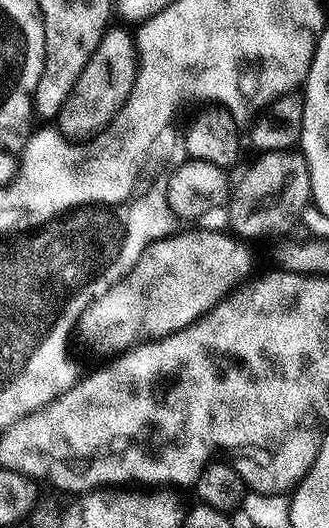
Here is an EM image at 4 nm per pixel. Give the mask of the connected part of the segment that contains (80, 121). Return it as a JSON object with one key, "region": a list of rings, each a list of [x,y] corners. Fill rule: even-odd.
{"region":[[[107,27],[103,32],[100,46],[96,46],[92,58],[88,58],[56,117],[56,127],[67,140],[82,142],[98,135],[114,121],[114,115],[126,105],[128,94],[134,90],[134,80],[138,77],[138,45],[135,37],[125,32],[125,27],[114,27]]]}

